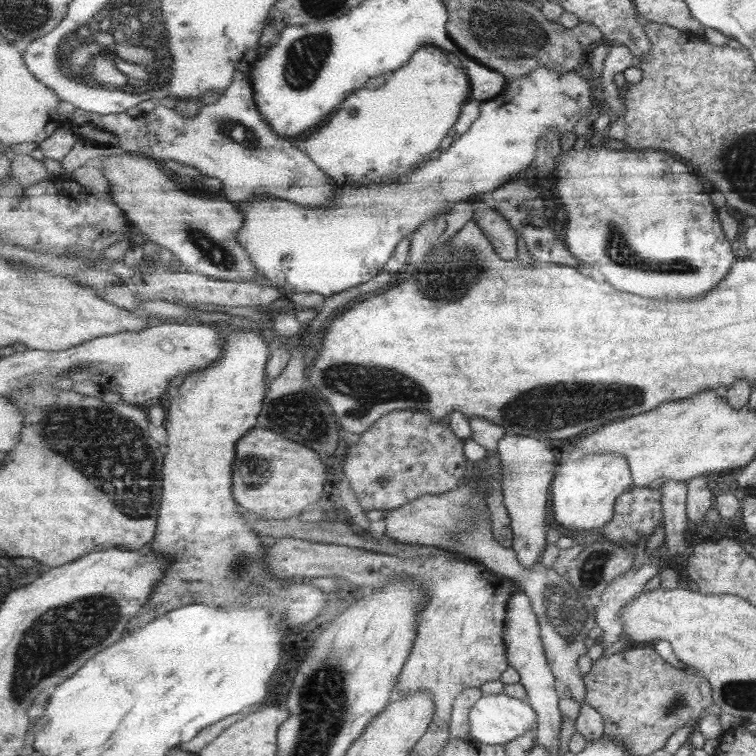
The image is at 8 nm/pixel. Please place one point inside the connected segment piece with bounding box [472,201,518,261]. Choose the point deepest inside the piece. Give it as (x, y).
(495, 226)

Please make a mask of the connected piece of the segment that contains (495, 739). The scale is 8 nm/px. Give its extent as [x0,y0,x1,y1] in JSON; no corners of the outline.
[471,693,538,745]

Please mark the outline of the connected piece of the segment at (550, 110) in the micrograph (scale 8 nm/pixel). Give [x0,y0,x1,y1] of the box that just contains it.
[239,68,598,296]

